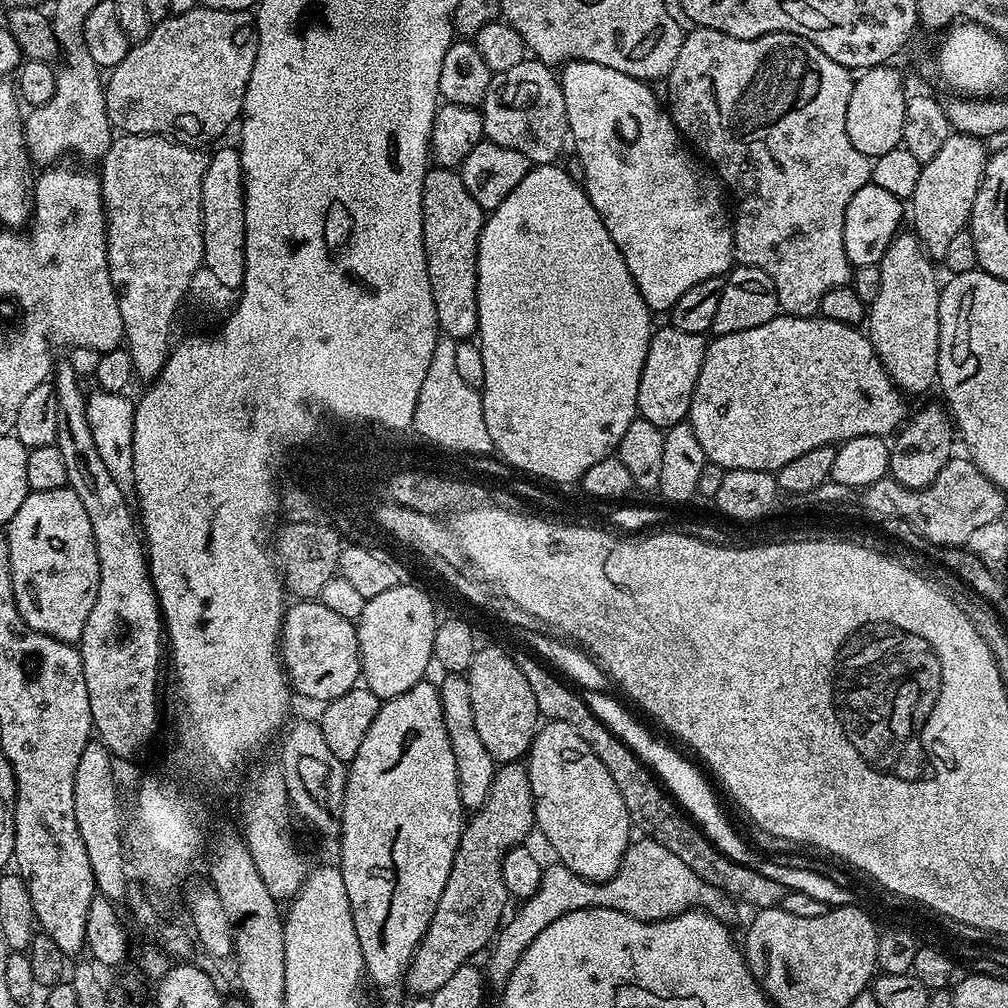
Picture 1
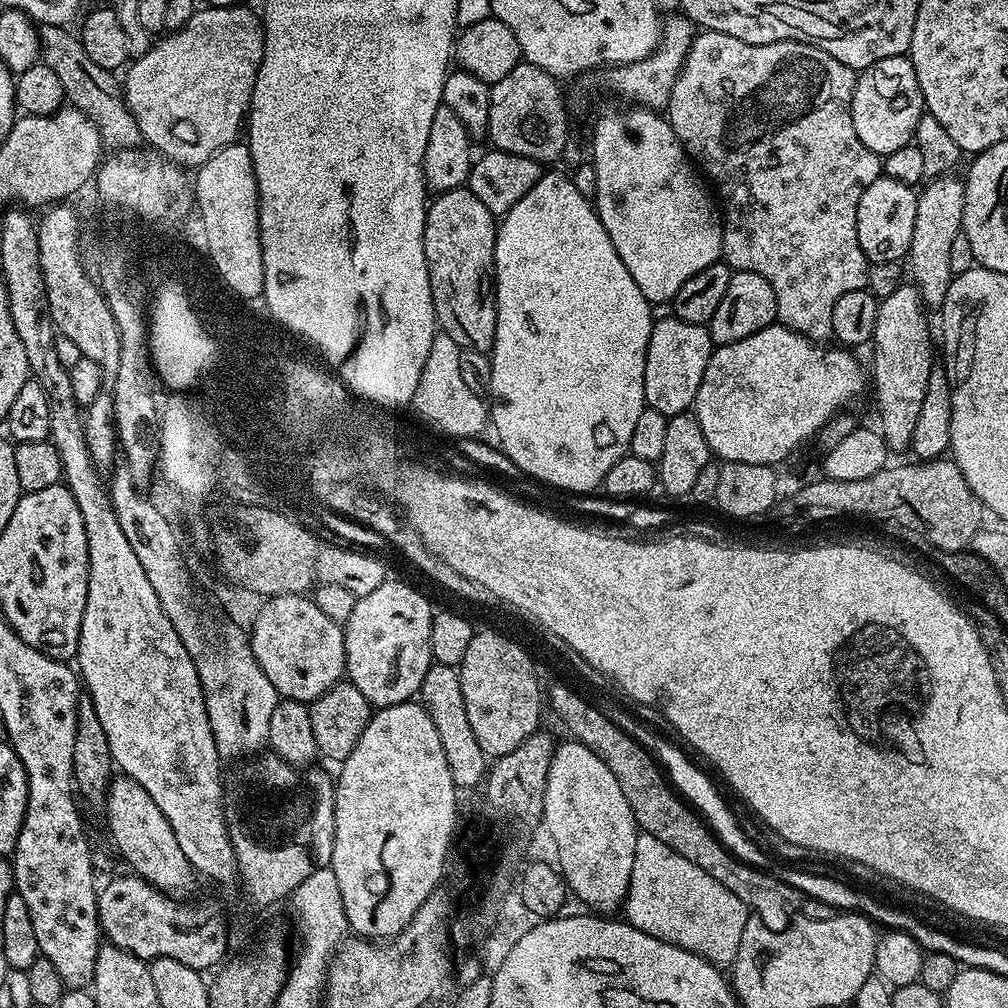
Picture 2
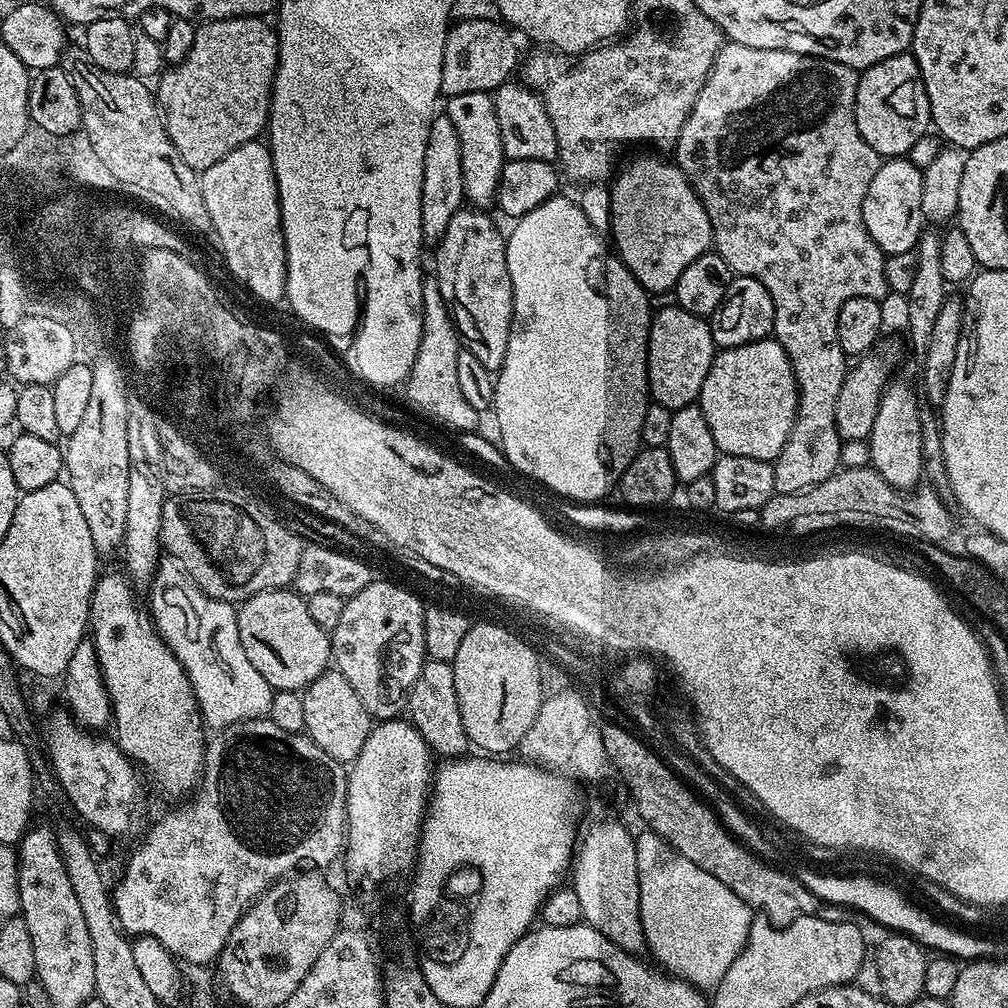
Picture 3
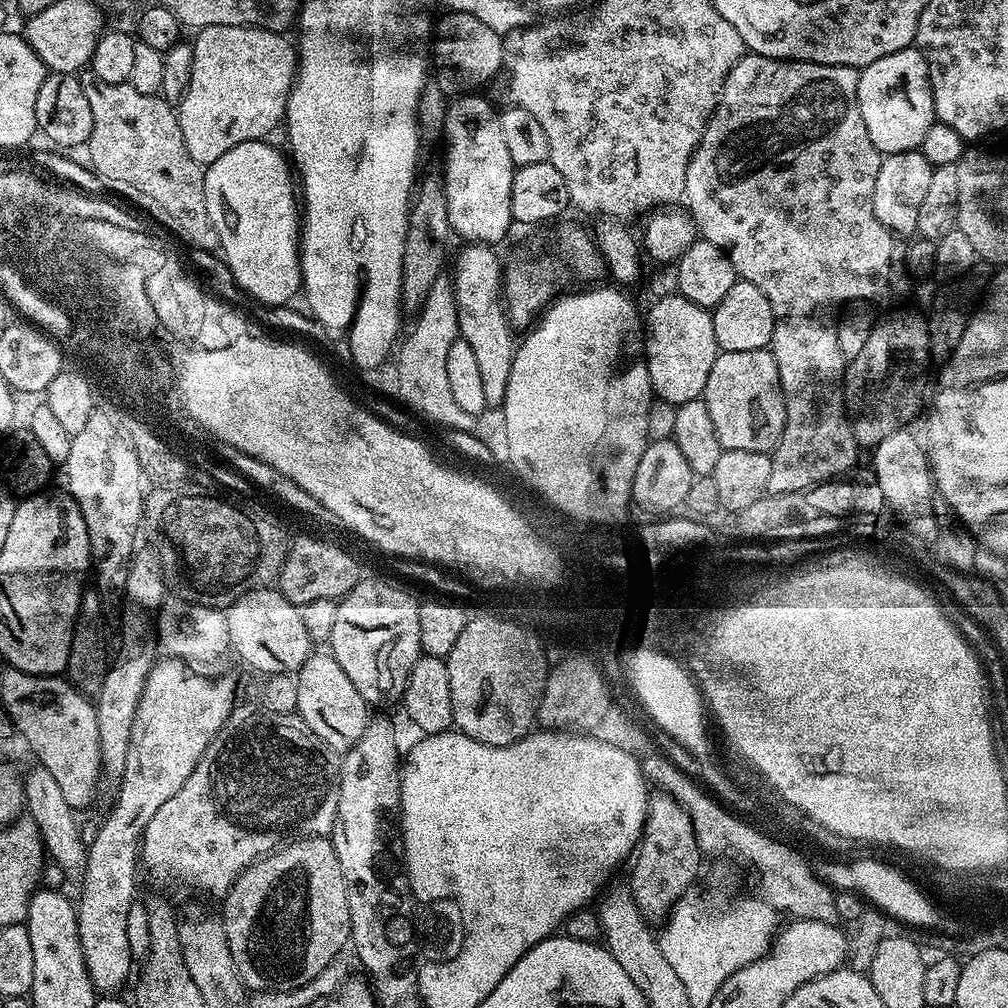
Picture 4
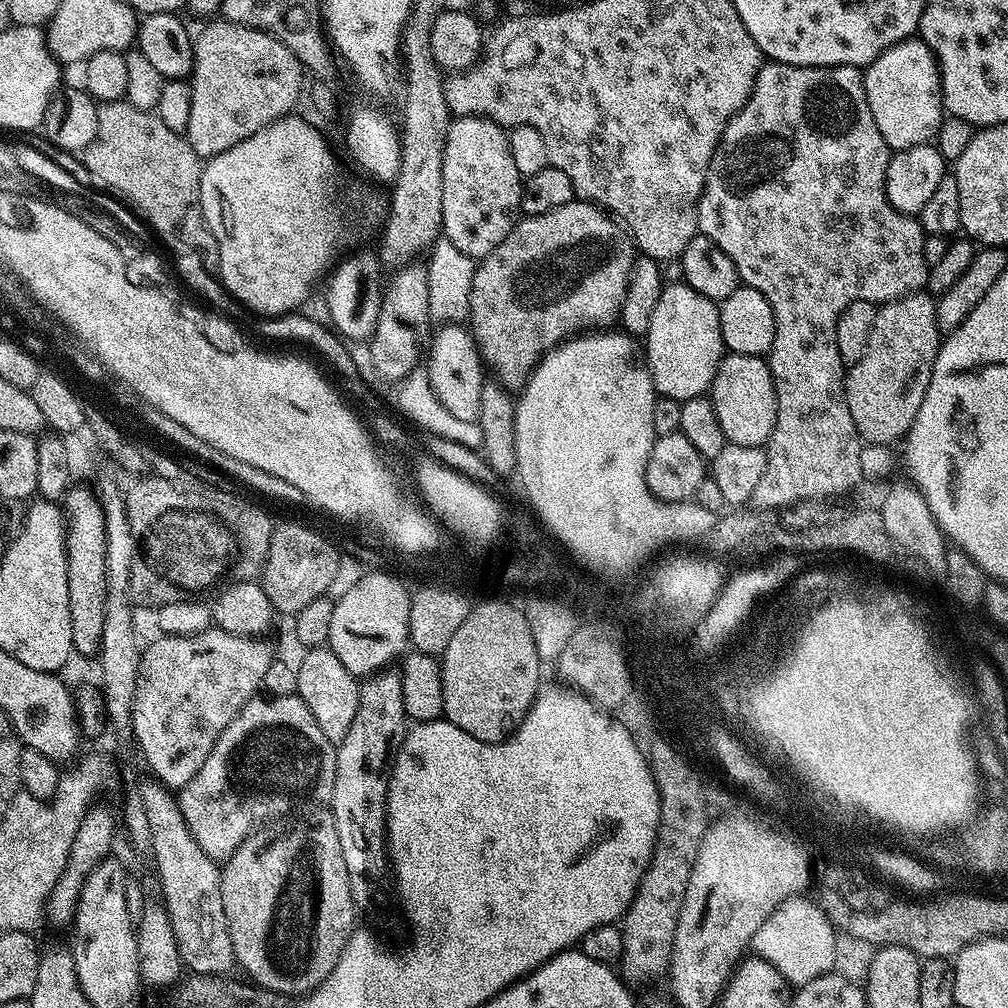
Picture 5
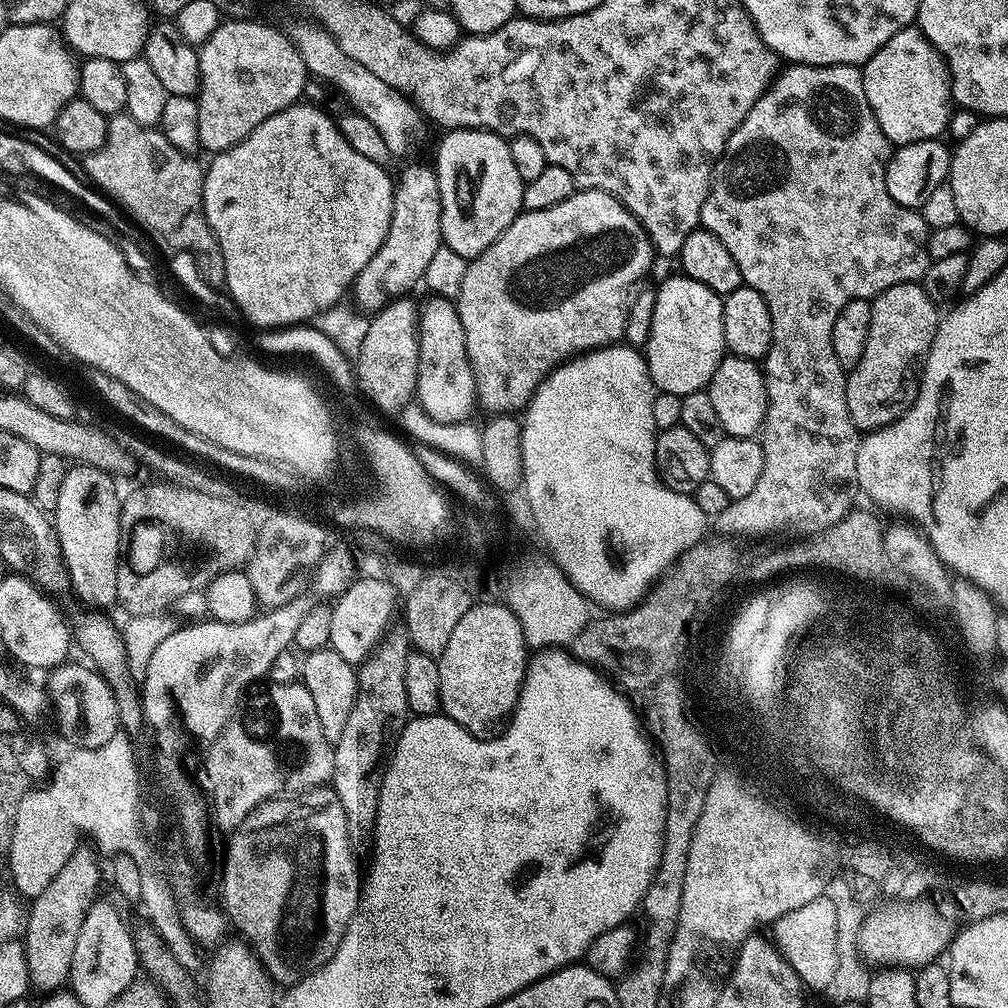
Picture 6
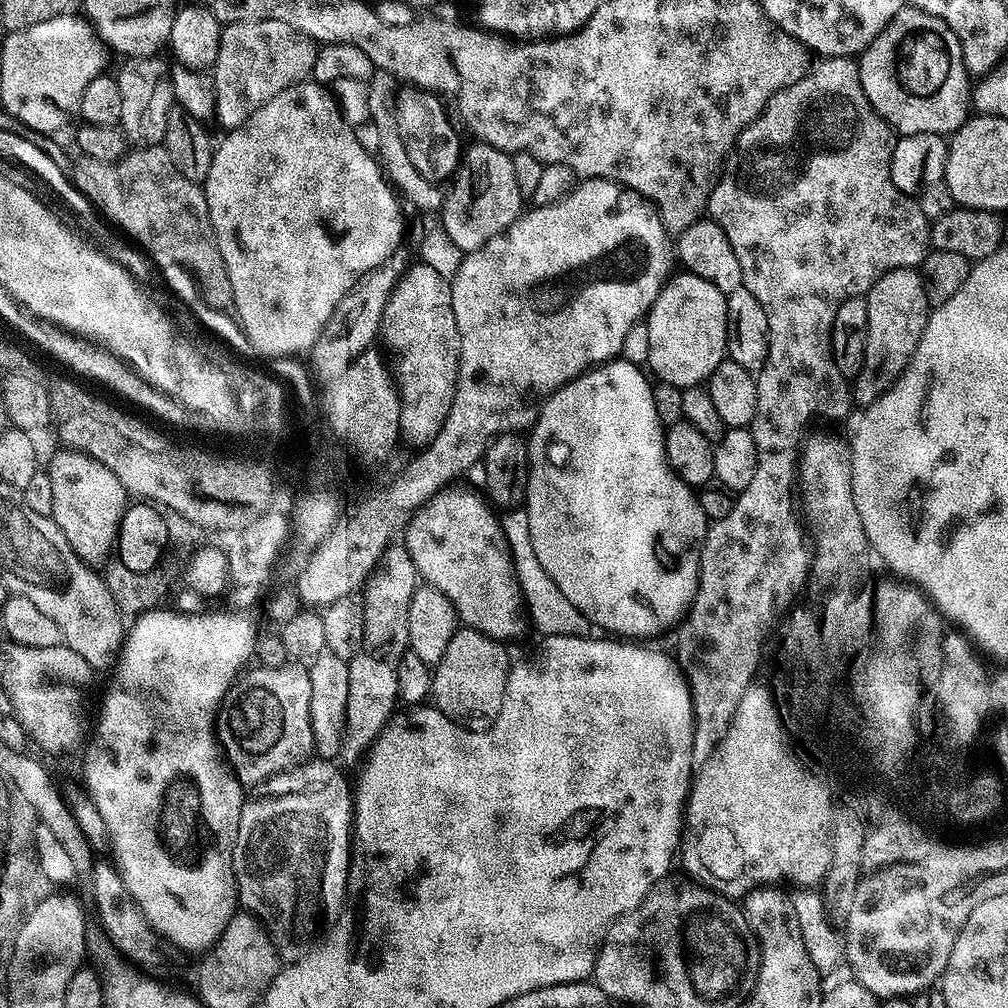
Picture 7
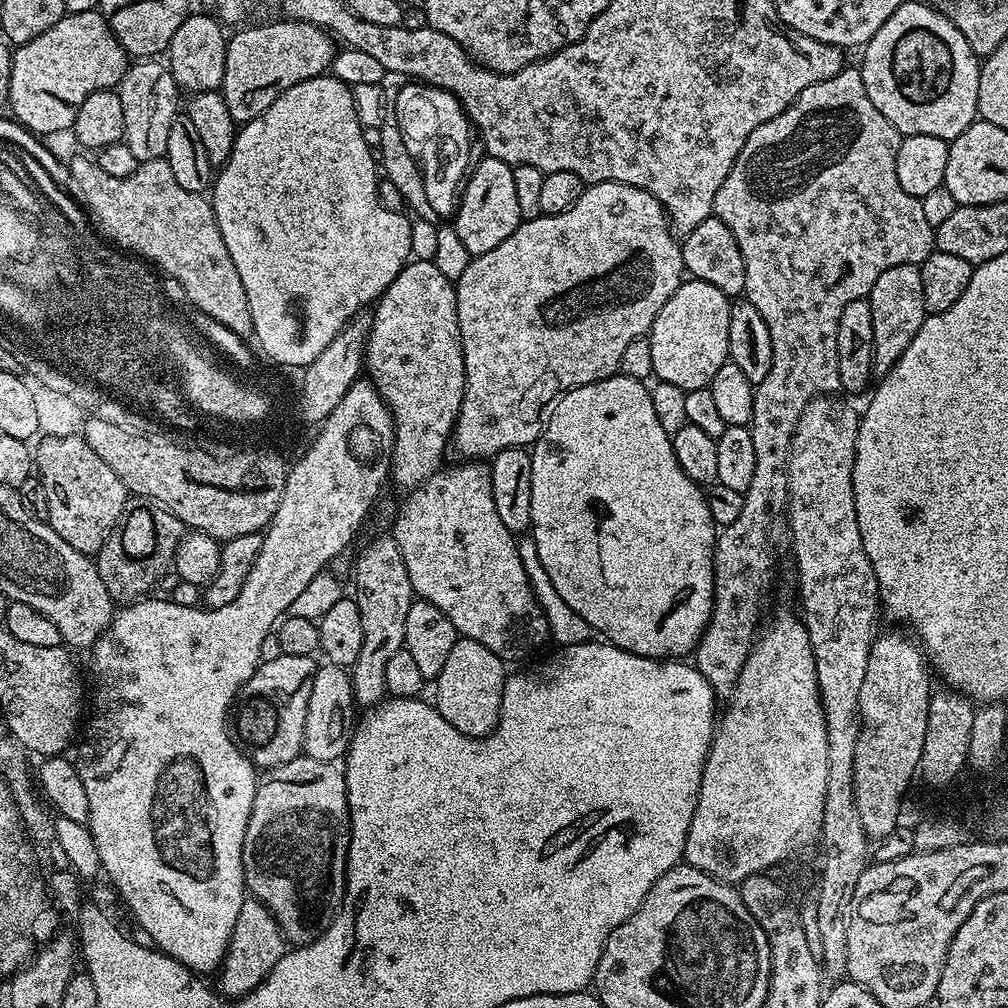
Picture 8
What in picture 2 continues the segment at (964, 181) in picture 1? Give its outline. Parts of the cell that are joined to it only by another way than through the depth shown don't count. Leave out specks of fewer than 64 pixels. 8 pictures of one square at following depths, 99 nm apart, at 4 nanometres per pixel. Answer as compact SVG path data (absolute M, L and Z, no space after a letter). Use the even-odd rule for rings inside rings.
M945 174L931 179L923 191L919 191L916 200L913 237L906 264L910 266L910 280L919 290L925 307L936 310L944 304L946 291L953 275L950 270L951 243L963 229L964 221L964 185L955 175Z

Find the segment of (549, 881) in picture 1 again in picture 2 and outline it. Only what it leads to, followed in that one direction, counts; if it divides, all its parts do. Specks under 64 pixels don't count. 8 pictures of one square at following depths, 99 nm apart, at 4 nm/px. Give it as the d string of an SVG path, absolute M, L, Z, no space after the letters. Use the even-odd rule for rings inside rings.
M640 832L634 846L634 868L630 870L630 886L624 895L622 916L627 924L642 930L642 934L650 934L662 942L676 944L680 948L698 954L704 960L717 966L730 966L738 954L738 942L742 942L742 930L746 930L750 910L738 898L738 894L730 894L722 882L717 882L706 874L694 862L682 858L682 854L674 854L666 842L658 842L654 834Z

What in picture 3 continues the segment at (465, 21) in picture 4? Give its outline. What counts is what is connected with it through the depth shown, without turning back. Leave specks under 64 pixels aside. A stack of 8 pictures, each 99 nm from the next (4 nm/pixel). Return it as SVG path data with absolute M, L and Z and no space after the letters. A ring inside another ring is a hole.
M459 20L448 29L446 38L446 50L442 54L442 86L441 93L445 97L458 94L470 94L471 92L495 93L496 89L513 79L512 71L517 71L516 44L512 41L513 33L503 23L492 21Z

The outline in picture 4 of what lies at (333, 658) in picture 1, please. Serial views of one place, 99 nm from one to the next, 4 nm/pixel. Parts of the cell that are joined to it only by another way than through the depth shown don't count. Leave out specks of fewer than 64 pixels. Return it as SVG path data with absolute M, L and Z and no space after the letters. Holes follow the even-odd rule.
M275 587L256 588L253 595L234 600L224 617L231 651L263 674L295 673L313 651L314 642L306 634L306 626L302 626L299 607L291 604Z

